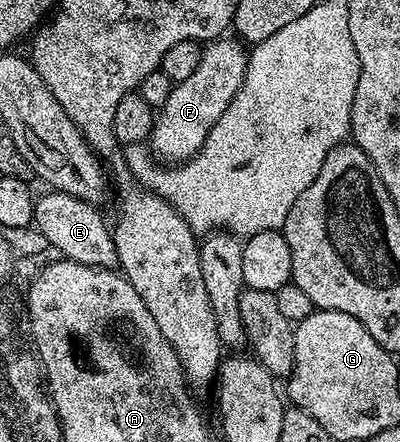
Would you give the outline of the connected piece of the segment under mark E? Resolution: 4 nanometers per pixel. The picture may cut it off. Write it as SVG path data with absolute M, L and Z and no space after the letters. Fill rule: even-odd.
M48 190L44 197L36 200L36 214L34 217L34 227L41 231L49 239L49 246L52 250L58 250L59 255L65 260L73 260L82 266L94 266L95 268L117 267L116 247L114 238L110 231L109 221L104 221L104 216L99 212L99 207L93 203L80 200L78 197L71 197L70 194Z

